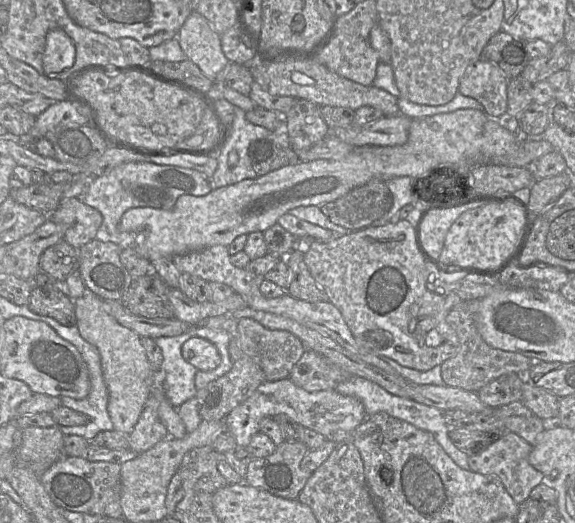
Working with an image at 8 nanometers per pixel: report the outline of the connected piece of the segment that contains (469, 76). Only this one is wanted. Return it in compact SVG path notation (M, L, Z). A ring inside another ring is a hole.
M481 58L466 68L458 91L477 100L489 117L506 121L508 82L497 65Z

